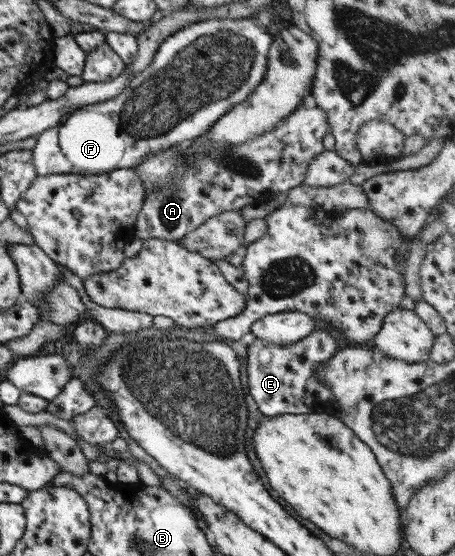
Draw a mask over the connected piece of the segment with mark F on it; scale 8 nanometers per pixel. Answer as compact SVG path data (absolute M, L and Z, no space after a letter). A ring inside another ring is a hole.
M241 17L239 19L229 18L208 18L207 20L201 20L201 22L192 22L187 26L181 28L177 32L173 32L171 36L159 44L157 51L154 53L151 62L141 72L137 73L137 76L131 78L126 86L125 90L122 90L117 96L113 96L107 100L98 102L97 104L89 104L73 110L65 114L57 124L57 150L51 148L53 144L45 138L49 138L51 130L47 130L47 134L43 134L43 138L39 138L39 142L32 140L32 165L36 176L43 176L48 174L78 174L78 175L98 175L106 173L107 171L117 169L133 169L137 166L146 156L150 154L157 154L163 152L168 148L184 148L191 143L191 140L202 136L202 134L211 128L215 124L216 120L219 120L230 108L233 108L236 104L239 104L242 100L245 100L253 89L263 80L266 73L267 64L267 52L273 37L267 29L259 26L254 20L248 17Z

